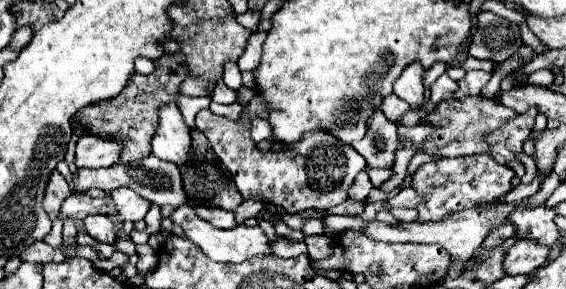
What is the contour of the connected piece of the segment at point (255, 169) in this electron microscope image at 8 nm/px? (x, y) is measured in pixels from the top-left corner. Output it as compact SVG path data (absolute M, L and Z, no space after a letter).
M255 93L249 105L237 121L227 117L217 117L209 109L197 113L195 125L205 133L213 151L231 171L233 181L243 195L243 199L257 199L271 205L285 207L287 213L303 213L307 209L329 211L331 207L349 199L349 187L353 185L359 171L365 169L365 159L347 143L337 139L325 129L313 129L303 135L303 139L285 145L281 151L261 151L257 143L249 137L251 119L269 119L269 107L261 93Z

